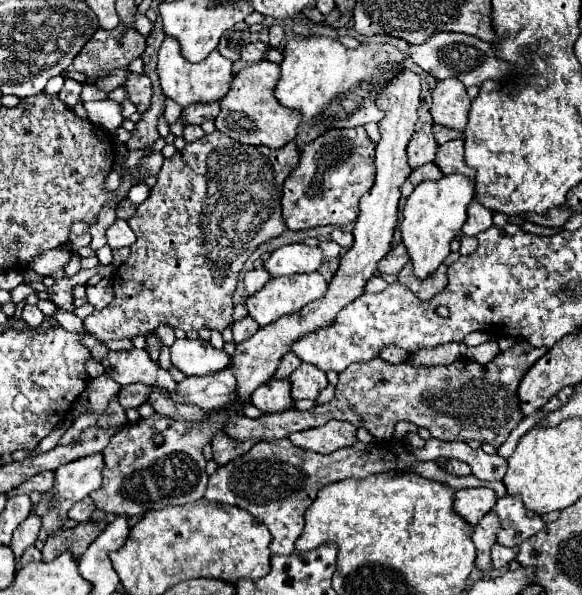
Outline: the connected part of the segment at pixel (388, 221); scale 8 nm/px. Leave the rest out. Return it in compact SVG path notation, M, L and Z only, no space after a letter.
M406 70L400 76L396 76L386 88L376 96L376 104L384 108L386 116L378 122L380 126L380 142L376 144L376 182L374 186L360 198L360 214L356 220L356 226L352 230L354 244L352 248L342 256L340 268L334 274L328 292L322 300L316 300L314 304L306 304L302 312L296 312L294 316L282 316L282 320L276 320L274 324L268 324L260 328L254 336L250 336L246 342L240 342L236 346L236 352L232 356L232 372L236 376L236 396L234 402L246 404L248 398L260 384L266 384L270 380L280 364L280 358L290 350L290 344L318 328L330 326L336 318L336 314L350 304L354 298L358 298L364 292L364 284L368 278L374 276L378 260L382 260L390 248L392 248L392 234L398 220L398 202L400 202L400 186L410 176L412 168L408 164L406 156L406 144L410 142L410 136L414 134L414 126L418 120L418 104L420 104L420 76Z

